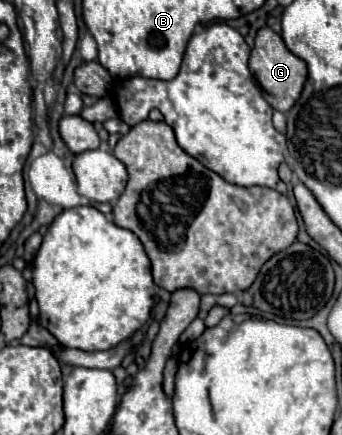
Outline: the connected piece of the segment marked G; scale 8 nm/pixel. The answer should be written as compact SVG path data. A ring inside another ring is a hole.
M268 26L260 28L258 34L256 34L256 42L254 42L254 48L252 48L252 54L250 54L250 70L252 70L254 78L258 80L268 104L274 110L280 110L280 112L288 112L296 104L296 100L300 98L302 86L304 86L304 82L308 78L306 62L300 60L298 56L294 56L286 48L282 36L276 34Z

